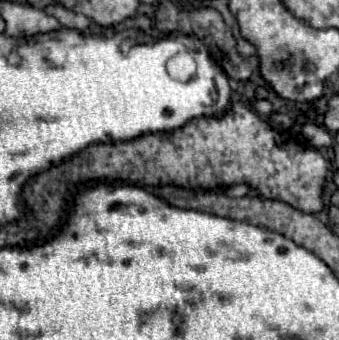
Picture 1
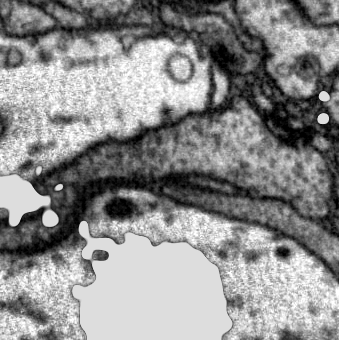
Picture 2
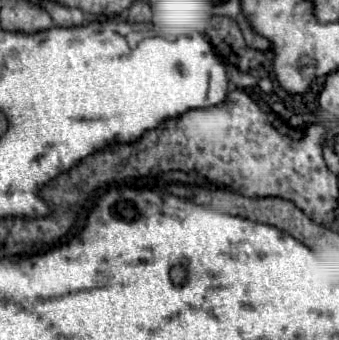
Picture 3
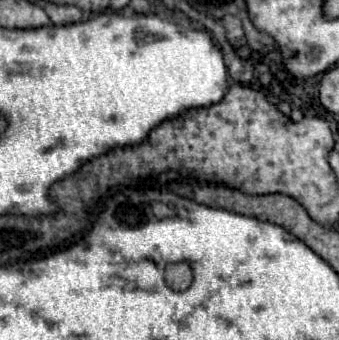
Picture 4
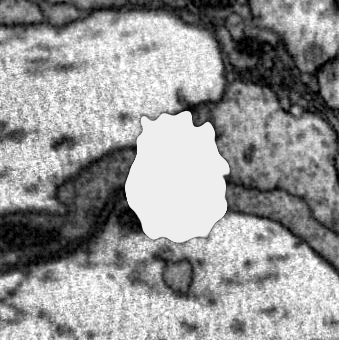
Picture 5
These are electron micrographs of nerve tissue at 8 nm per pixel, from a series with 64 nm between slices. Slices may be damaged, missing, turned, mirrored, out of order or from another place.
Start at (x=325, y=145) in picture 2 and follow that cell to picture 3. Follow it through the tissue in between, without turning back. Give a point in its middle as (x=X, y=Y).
(x=333, y=160)

